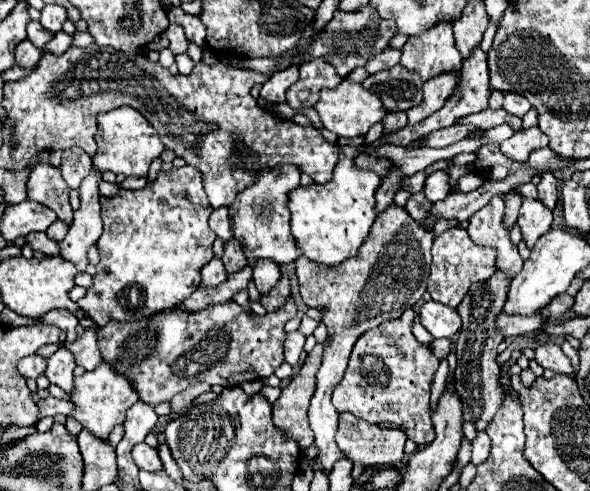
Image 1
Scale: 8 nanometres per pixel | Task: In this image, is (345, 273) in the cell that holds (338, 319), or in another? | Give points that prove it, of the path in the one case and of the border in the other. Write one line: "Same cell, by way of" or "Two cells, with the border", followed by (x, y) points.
Same cell, by way of (344, 296)

